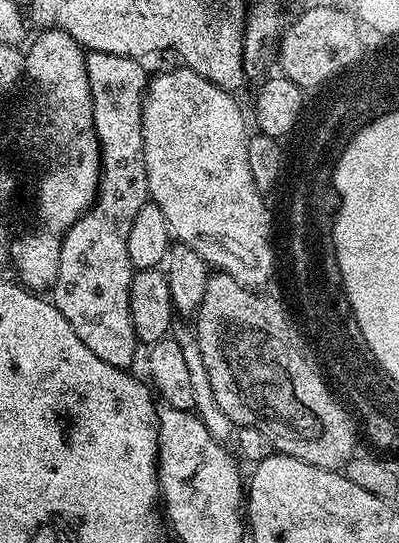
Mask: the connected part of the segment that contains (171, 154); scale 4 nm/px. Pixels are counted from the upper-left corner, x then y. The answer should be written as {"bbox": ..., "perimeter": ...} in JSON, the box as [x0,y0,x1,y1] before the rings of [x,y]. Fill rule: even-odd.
{"bbox":[143,68,275,288],"perimeter":[[[180,68],[180,70],[167,70],[150,79],[147,84],[147,92],[143,95],[143,139],[145,140],[145,172],[147,173],[147,193],[150,201],[165,212],[167,226],[171,229],[171,237],[176,243],[183,243],[197,252],[197,256],[204,259],[208,267],[216,271],[228,274],[233,280],[237,280],[248,288],[263,288],[269,276],[275,270],[275,246],[271,243],[271,214],[267,211],[267,202],[264,191],[253,180],[253,174],[249,168],[249,131],[247,122],[243,119],[243,110],[235,103],[236,95],[229,90],[223,90],[217,84],[205,80],[197,72]]]}

